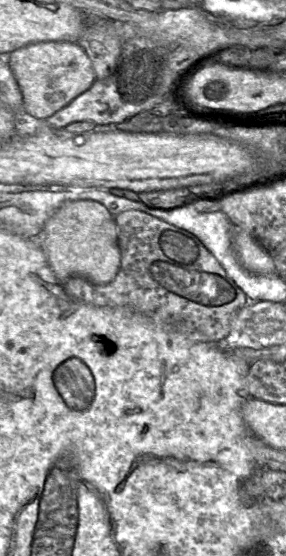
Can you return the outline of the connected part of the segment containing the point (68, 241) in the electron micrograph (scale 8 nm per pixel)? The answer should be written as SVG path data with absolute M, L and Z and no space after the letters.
M92 200L68 201L52 214L36 240L40 240L49 266L59 281L79 276L101 285L115 278L120 268L120 249L114 219L102 204Z

